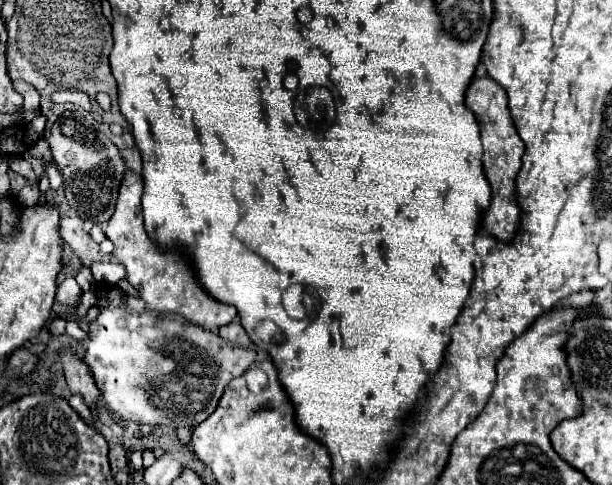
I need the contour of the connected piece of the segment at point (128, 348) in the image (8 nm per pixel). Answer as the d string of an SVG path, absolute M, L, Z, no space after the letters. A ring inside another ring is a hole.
M103 283L97 285L95 291L97 291L95 307L99 309L99 315L95 321L89 323L89 333L81 341L81 347L85 351L83 361L91 369L91 375L103 395L107 409L119 415L123 421L135 421L141 425L147 423L147 425L193 427L215 411L225 385L231 379L243 375L255 361L257 355L255 349L243 349L233 343L227 343L217 333L191 325L177 315L161 319L145 309L145 301L127 295L117 285Z

